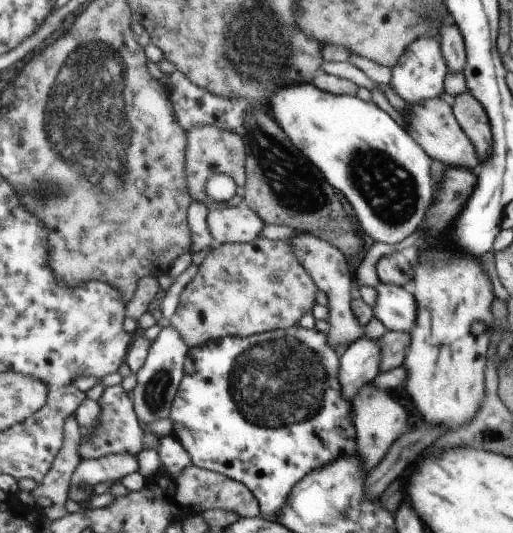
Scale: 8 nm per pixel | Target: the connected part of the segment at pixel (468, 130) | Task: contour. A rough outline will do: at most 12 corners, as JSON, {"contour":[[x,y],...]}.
{"contour":[[467,91],[450,99],[453,117],[475,149],[489,159],[491,133],[481,104]]}

